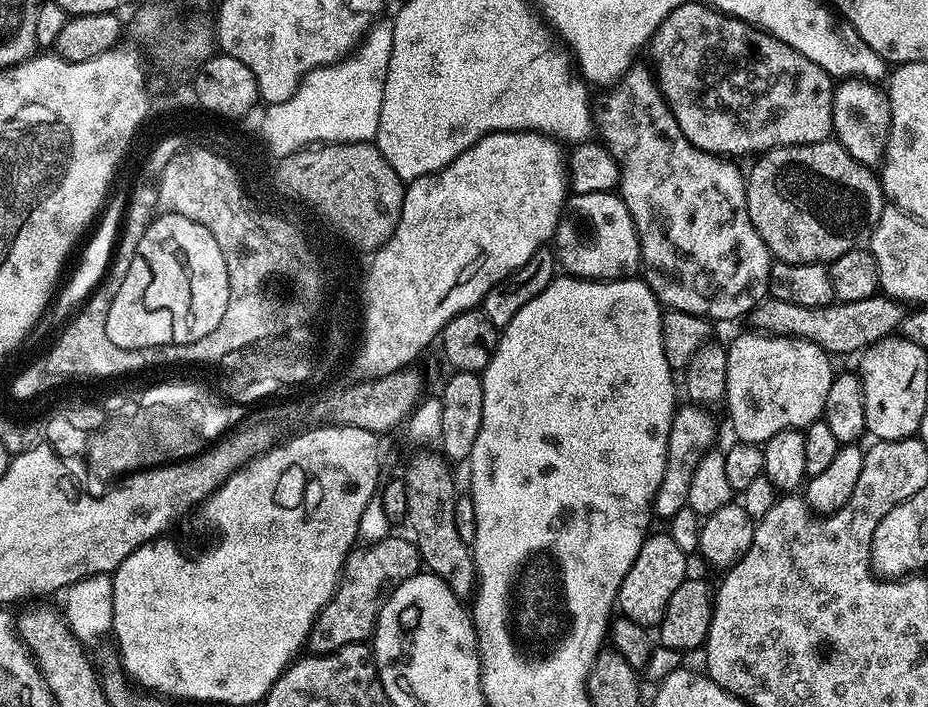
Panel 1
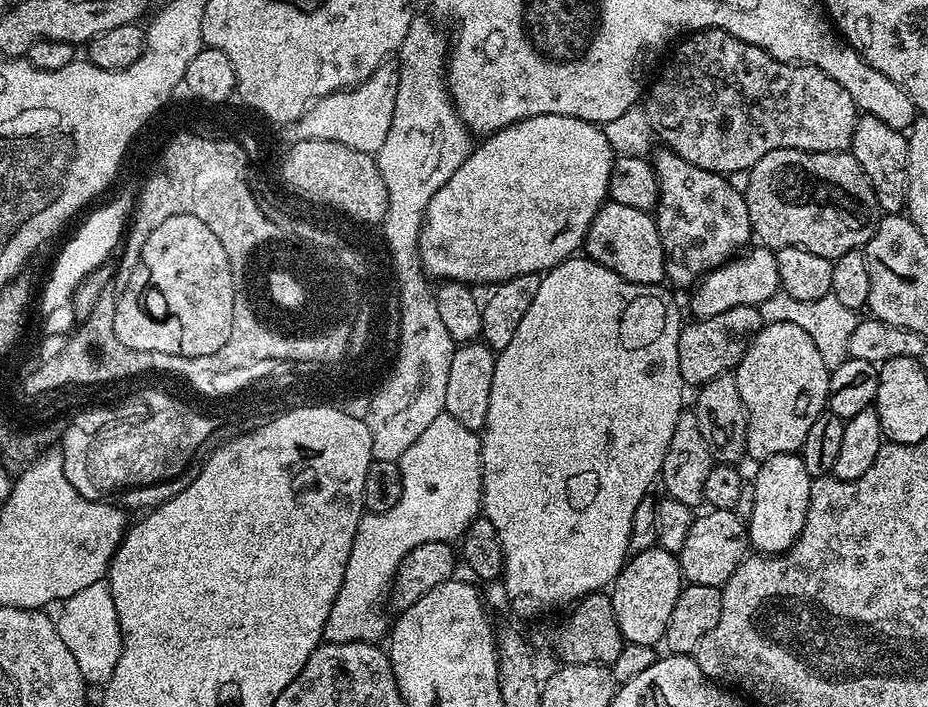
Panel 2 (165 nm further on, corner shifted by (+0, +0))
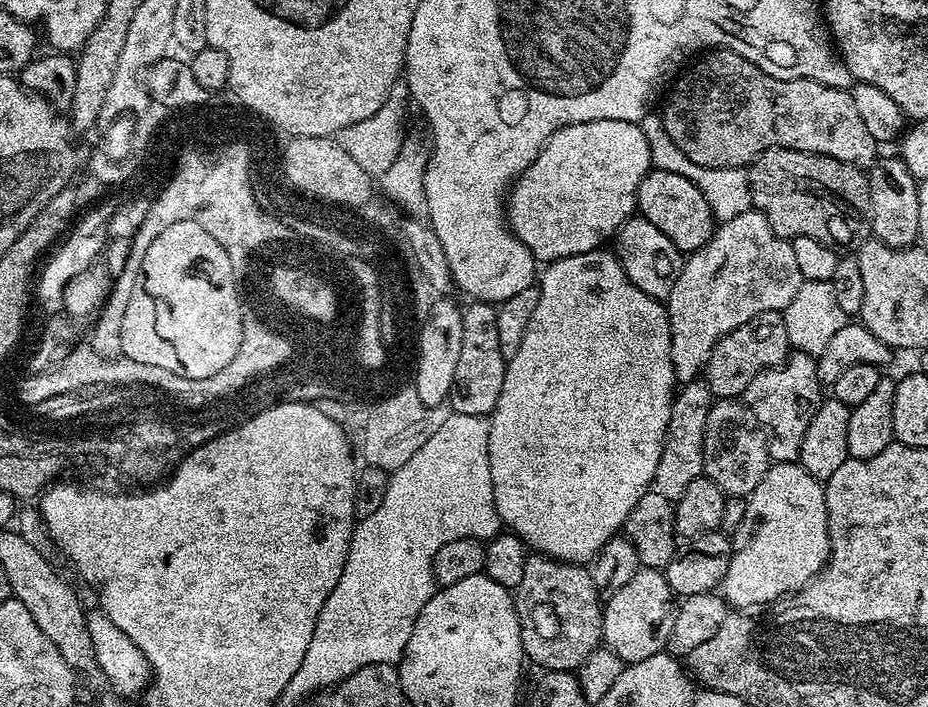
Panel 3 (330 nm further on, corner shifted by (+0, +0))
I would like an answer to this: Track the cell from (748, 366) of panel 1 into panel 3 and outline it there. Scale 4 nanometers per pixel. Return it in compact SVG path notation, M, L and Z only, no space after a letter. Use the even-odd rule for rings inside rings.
M793 351L777 368L762 370L746 386L742 397L757 424L767 433L768 454L776 462L799 461L802 438L806 438L806 426L818 410L822 399L820 376L816 372L816 360L804 352Z

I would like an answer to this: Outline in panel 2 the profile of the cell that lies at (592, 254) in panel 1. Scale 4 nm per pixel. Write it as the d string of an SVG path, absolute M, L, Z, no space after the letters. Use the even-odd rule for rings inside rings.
M601 204L584 235L582 252L587 259L614 270L626 282L659 285L665 279L664 251L653 213L634 210L634 206Z

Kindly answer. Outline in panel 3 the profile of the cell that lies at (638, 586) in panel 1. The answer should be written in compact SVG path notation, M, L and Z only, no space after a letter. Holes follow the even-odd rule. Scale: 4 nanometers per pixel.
M641 567L640 571L634 574L634 578L630 578L630 582L626 582L626 586L622 586L622 590L618 590L618 594L614 594L614 598L610 598L603 605L603 643L614 654L618 654L618 658L622 658L628 666L634 666L638 662L646 662L646 658L661 655L668 646L670 626L674 626L676 617L676 605L677 601L666 582L663 571L659 568Z

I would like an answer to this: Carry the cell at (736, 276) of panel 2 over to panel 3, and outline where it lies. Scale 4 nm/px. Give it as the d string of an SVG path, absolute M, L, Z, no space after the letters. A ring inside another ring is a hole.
M749 210L746 214L738 214L738 218L730 218L730 222L720 224L706 246L700 247L683 261L666 301L672 339L670 362L674 366L677 381L695 381L703 373L712 347L726 334L730 334L730 330L738 330L738 326L750 322L750 318L758 314L783 313L803 282L805 278L794 259L792 242L783 236L776 236L761 212Z

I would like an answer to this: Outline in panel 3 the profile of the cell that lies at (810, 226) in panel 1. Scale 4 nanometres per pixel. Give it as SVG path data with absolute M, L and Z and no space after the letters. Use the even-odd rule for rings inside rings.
M771 148L752 161L748 168L748 181L752 208L761 212L768 219L774 234L783 236L785 240L791 241L796 236L805 236L837 250L856 250L872 236L872 207L867 175L846 162L838 162L838 158Z

